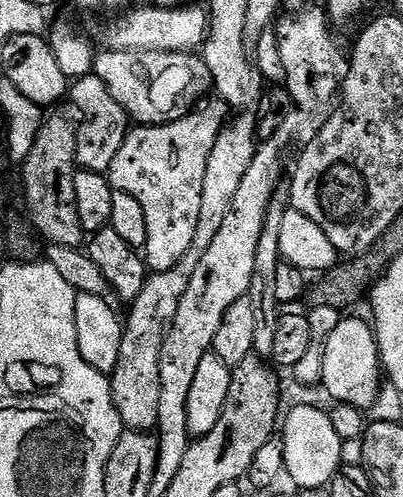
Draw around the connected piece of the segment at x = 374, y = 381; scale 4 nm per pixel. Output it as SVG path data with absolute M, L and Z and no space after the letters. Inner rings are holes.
M347 315L333 330L323 346L323 374L321 387L331 396L331 401L370 410L384 385L382 356L378 352L378 339L369 319Z

